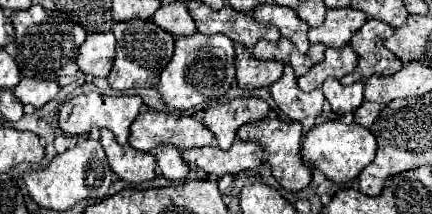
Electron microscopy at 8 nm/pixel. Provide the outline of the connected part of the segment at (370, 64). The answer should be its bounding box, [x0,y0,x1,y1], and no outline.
[341,18,403,84]

